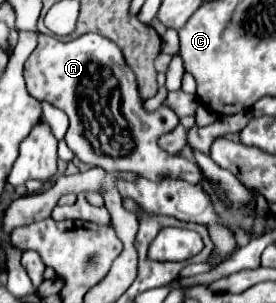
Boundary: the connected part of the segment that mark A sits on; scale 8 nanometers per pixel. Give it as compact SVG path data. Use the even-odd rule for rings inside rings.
M38 34L38 46L34 48L34 52L30 54L30 58L24 64L24 80L26 80L26 90L30 92L30 96L34 96L40 102L50 102L54 108L60 108L68 114L70 128L66 134L66 144L70 146L70 150L74 150L76 158L80 158L82 162L100 166L106 170L138 172L140 176L146 176L148 180L160 180L164 176L180 178L186 182L204 180L204 174L198 168L198 164L182 156L172 156L156 144L158 136L167 134L172 131L172 128L176 128L179 118L170 108L158 108L156 112L146 112L142 108L144 102L138 96L136 76L126 66L120 48L112 40L100 34L84 34L70 42L62 42L52 36Z

